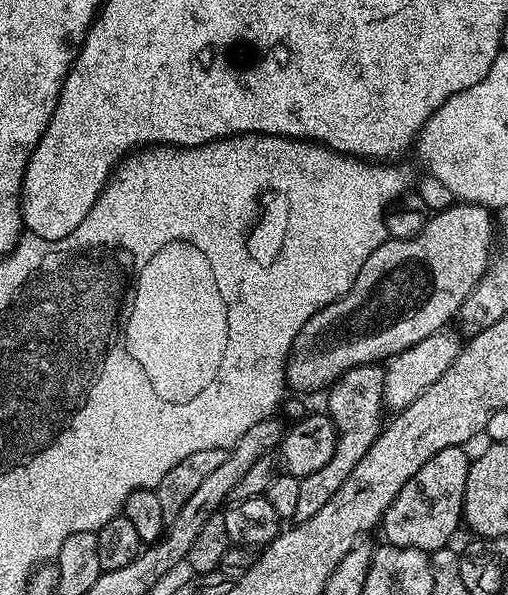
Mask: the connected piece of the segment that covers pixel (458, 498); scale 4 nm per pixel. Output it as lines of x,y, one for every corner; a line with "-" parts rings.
460,446
433,454
433,458
429,458
429,462
425,462
425,466
421,466
405,486
401,486
401,494
393,498
381,521
382,539
386,543
428,554
452,543
455,531
461,528
465,482
471,469
472,457
467,456
467,450

